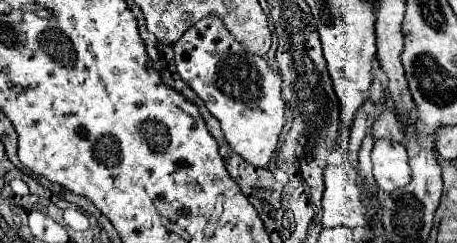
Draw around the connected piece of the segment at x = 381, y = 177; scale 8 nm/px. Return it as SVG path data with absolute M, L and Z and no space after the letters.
M376 140L372 150L374 178L382 192L390 194L410 182L410 166L404 144L394 144L390 140Z

